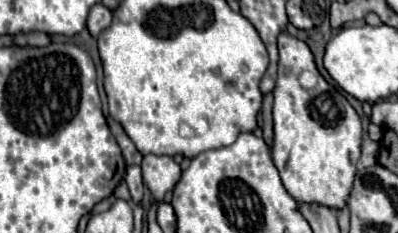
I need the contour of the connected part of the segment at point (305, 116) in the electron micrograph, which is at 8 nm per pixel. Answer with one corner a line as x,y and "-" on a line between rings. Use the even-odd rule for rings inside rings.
283,31
277,43
279,77
273,89
275,167
287,193
297,203
321,203
331,209
341,209
353,187
355,163
361,155
361,119
351,103
317,71
313,53
305,41
-
305,69
319,77
317,87
311,91
305,91
297,79

